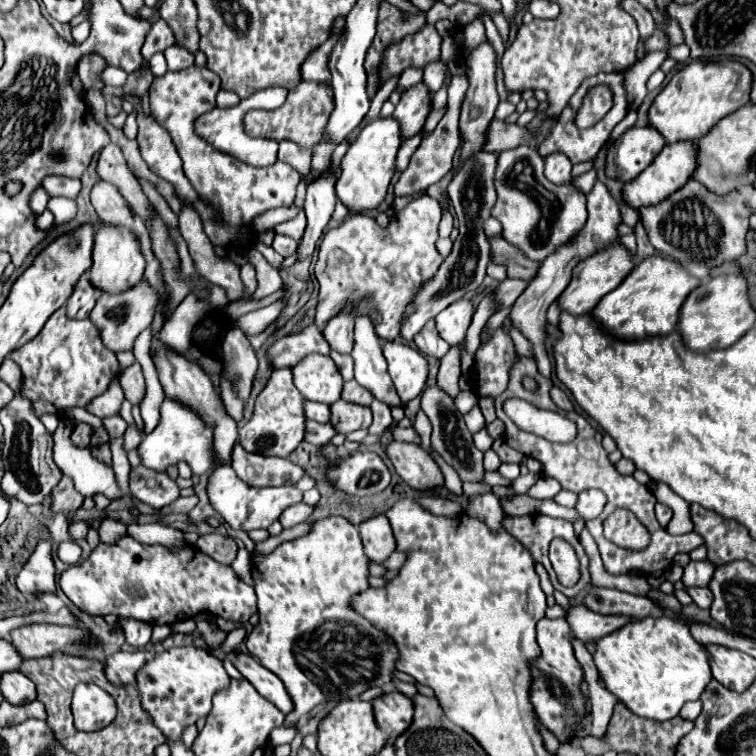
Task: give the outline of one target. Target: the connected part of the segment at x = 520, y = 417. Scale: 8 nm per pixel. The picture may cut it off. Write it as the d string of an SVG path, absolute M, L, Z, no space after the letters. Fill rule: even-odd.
M508 399L504 403L508 417L524 431L540 435L548 441L568 443L576 437L576 425L554 411L544 411L522 399Z

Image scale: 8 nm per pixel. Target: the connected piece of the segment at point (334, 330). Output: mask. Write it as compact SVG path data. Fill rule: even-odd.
M340 313L324 327L324 337L334 351L352 353L354 347L354 319L348 313Z

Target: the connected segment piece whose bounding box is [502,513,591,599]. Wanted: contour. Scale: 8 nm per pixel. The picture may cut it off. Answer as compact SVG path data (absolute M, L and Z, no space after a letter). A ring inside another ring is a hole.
M538 513L538 515L522 515L522 517L510 517L510 515L506 515L502 527L504 527L510 535L514 535L516 539L520 539L520 543L522 543L524 547L528 547L528 551L530 551L533 559L544 565L550 581L552 581L552 585L554 585L554 589L558 589L558 591L564 593L566 597L570 597L570 599L576 597L580 591L591 583L591 576L590 573L588 573L588 557L586 557L586 553L584 553L584 549L582 549L582 545L580 545L580 541L578 541L578 537L576 537L576 533L574 533L572 523L568 523L568 521L564 521L564 519L552 519L552 517L546 517L546 515ZM554 537L560 537L560 539L568 541L568 543L574 547L574 551L576 551L576 555L578 555L578 559L580 559L580 579L576 585L570 587L570 589L566 589L566 587L562 587L562 585L558 583L556 573L549 559L549 545Z

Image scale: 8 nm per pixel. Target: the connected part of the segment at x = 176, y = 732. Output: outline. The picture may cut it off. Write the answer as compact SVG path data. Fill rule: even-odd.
M172 647L158 653L136 673L136 687L140 705L152 717L152 723L172 741L182 739L182 731L194 725L200 717L206 717L212 707L212 695L228 687L230 677L226 675L222 661L206 651L206 647Z

